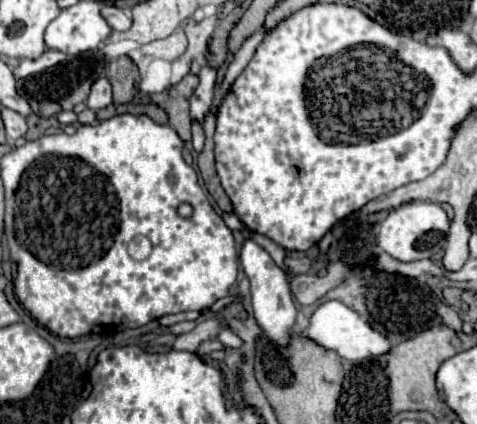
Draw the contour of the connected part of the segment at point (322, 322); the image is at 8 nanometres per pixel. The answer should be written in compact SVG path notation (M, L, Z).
M326 301L312 313L310 327L308 327L308 337L312 341L316 341L318 345L336 351L342 359L348 359L348 361L372 359L372 357L390 353L390 349L392 349L392 343L384 333L372 329L368 321L364 321L354 309L346 307L340 301Z

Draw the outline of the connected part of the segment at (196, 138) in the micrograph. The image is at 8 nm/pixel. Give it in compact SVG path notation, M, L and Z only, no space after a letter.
M192 123L192 145L194 145L196 153L202 153L202 149L204 149L204 131L202 131L202 125L194 125Z

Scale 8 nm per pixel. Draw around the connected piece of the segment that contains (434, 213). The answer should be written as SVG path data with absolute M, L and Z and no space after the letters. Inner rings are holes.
M420 201L406 203L390 211L388 217L382 221L380 233L378 233L378 247L402 263L418 261L418 259L432 259L446 247L448 227L450 227L448 217L440 205L420 203Z

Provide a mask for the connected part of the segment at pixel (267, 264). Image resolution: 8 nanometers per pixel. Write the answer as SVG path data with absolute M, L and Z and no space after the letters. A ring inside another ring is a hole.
M244 239L244 243L242 243L240 265L242 265L246 277L250 279L250 285L252 285L252 307L254 307L254 317L256 317L258 325L276 345L286 345L286 341L290 339L290 329L296 321L296 307L294 307L292 293L290 293L284 271L252 239Z

